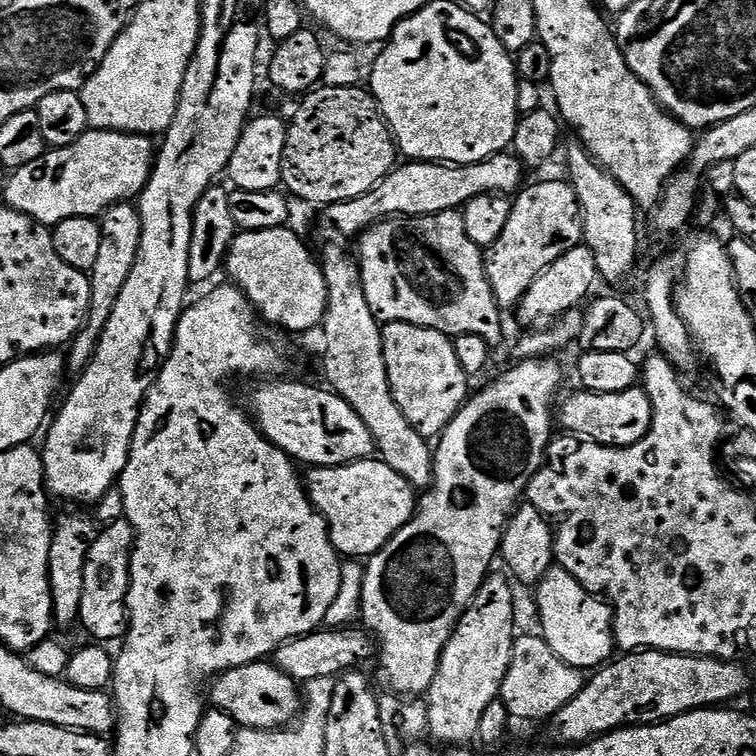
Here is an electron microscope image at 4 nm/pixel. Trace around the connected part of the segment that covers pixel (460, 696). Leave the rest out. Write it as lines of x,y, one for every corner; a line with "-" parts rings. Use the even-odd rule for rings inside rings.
488,575
477,590
472,607
464,611
446,642
438,674
434,674
434,682
428,687
428,732
433,741
441,740
436,741
441,745
468,744
477,739
482,714
499,697
506,670
510,670
512,641
518,629
513,585
509,577
504,576

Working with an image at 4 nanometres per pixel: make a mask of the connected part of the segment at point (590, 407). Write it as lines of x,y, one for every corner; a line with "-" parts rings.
642,386
627,388
621,392
572,392
558,404
558,424
573,432
584,442
605,444
607,448
629,448
646,434
652,425
650,398

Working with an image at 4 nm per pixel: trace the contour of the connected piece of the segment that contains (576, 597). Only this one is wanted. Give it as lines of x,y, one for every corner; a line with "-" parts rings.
553,566
541,578
534,592
536,608
540,611
539,631
562,662
581,670
595,670
613,659
617,646
611,604
587,592
565,568
559,566

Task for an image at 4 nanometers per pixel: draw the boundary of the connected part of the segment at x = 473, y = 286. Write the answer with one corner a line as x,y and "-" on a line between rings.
460,210
451,212
435,212
429,216
401,216
399,218
389,218
380,221
379,224
373,224
361,232
358,237
360,243
360,256
358,252
358,263
360,265
360,281
366,294
366,302
370,302
370,310
374,313
377,320
384,324
393,324
394,322
406,322
414,326
422,326
430,330
445,332
450,338
461,336
462,334
478,334
478,338
485,340
490,346
496,346
503,334
504,328
500,325
500,315
502,309
497,304
494,294
490,290
490,282
484,273
484,252
474,242
470,242
470,234
466,234
466,222
464,213

